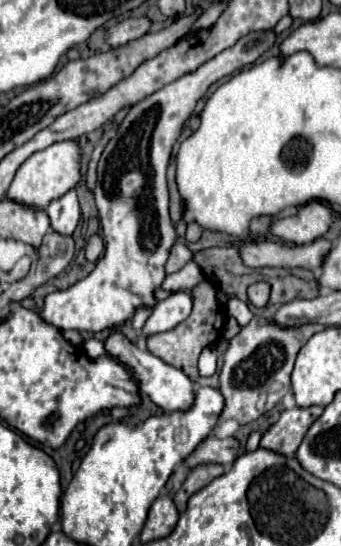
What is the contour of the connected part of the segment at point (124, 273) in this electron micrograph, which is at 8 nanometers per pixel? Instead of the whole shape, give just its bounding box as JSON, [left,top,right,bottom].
[40,30,276,332]

